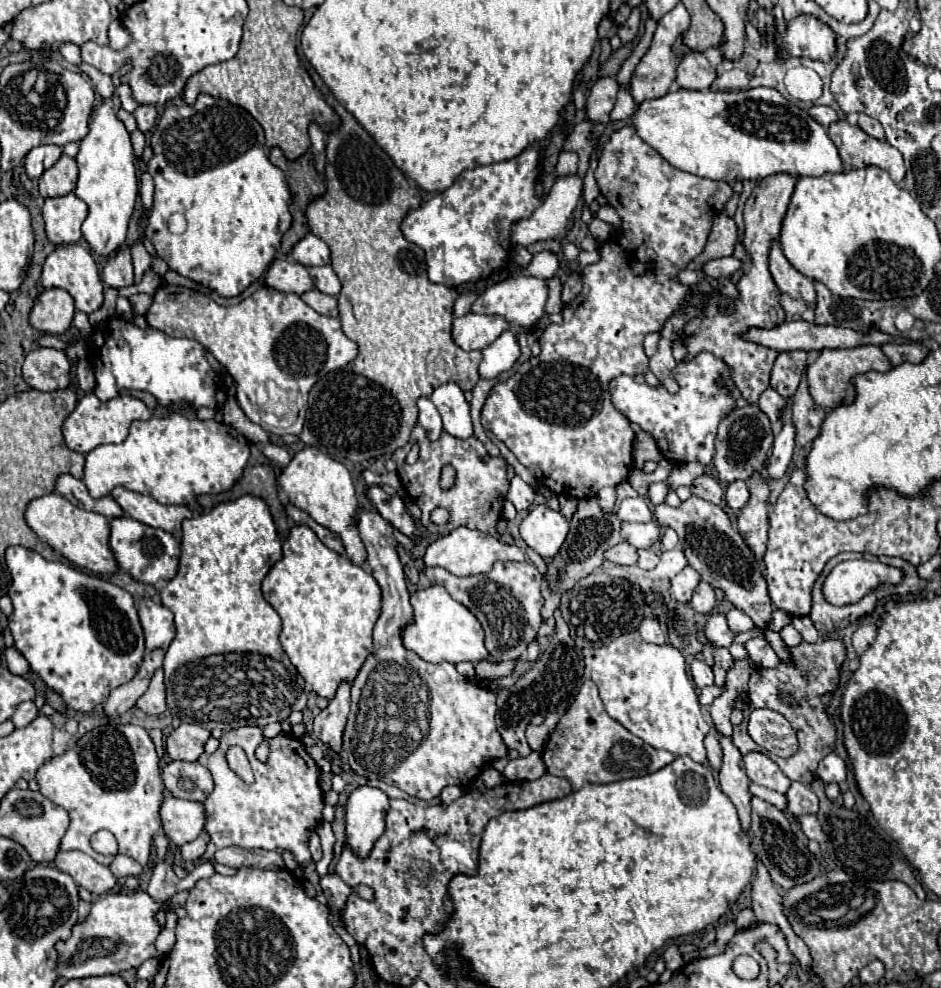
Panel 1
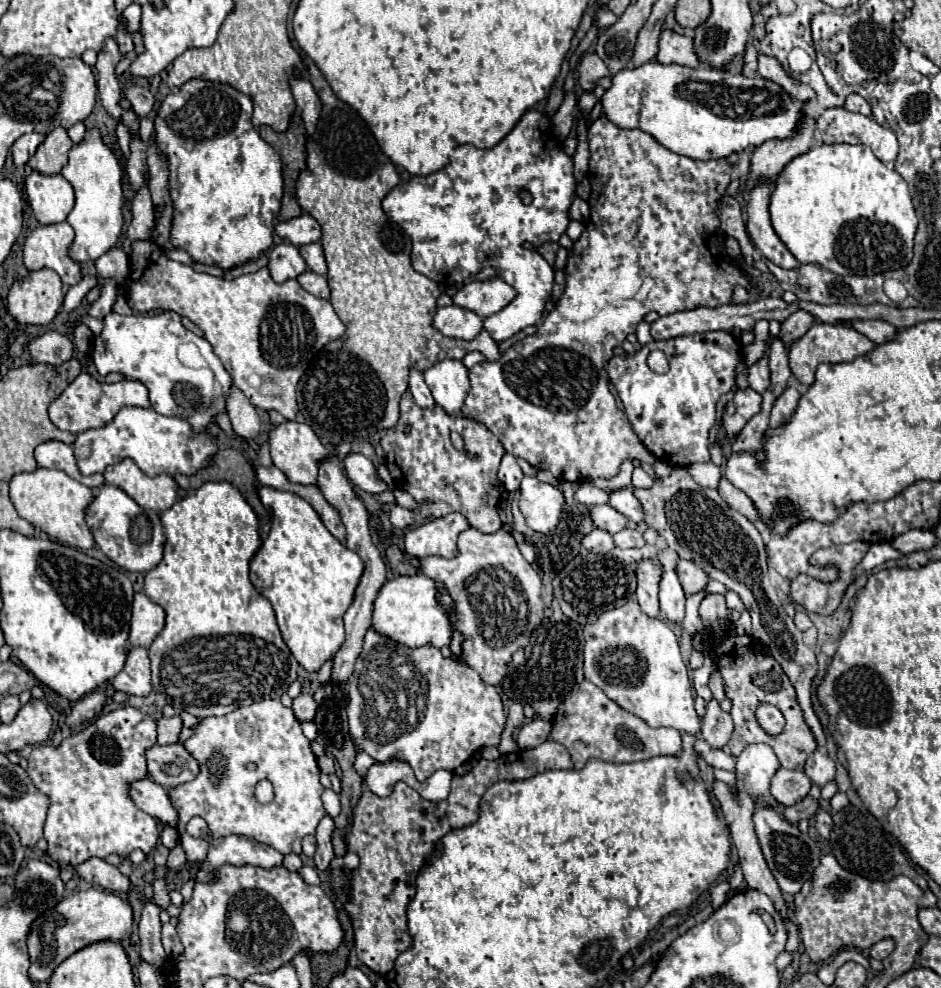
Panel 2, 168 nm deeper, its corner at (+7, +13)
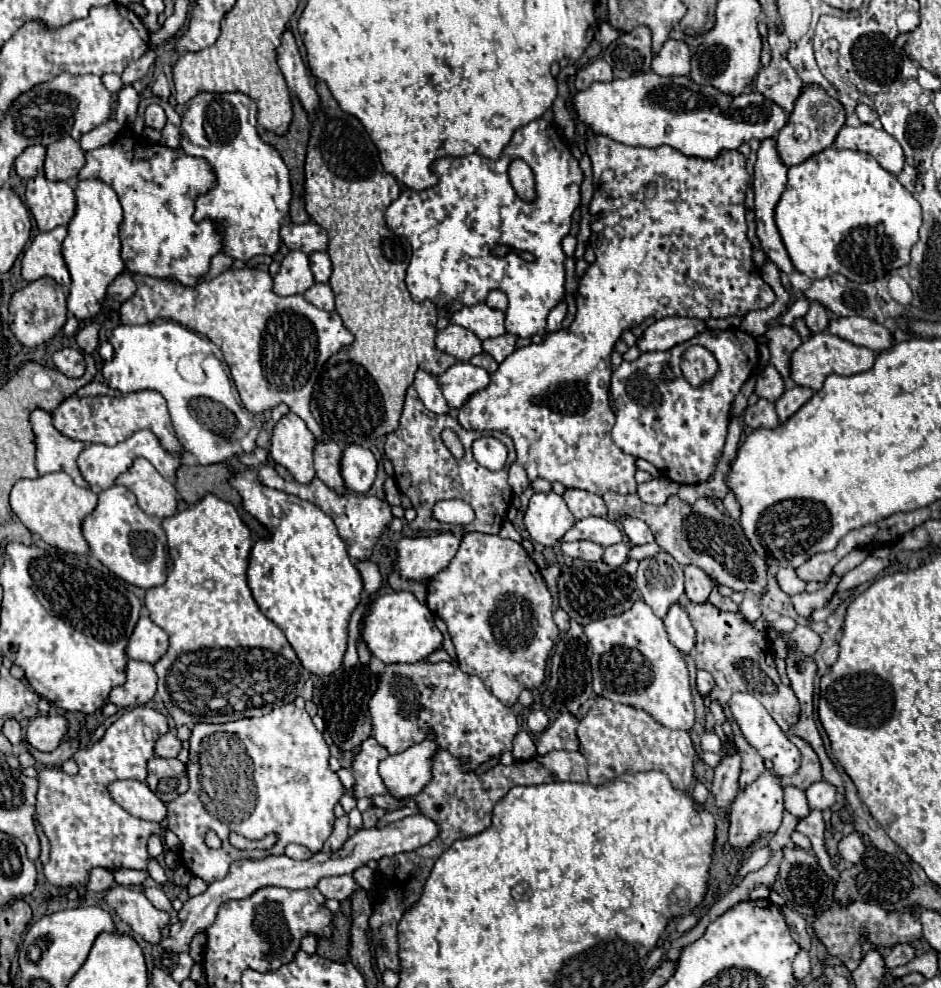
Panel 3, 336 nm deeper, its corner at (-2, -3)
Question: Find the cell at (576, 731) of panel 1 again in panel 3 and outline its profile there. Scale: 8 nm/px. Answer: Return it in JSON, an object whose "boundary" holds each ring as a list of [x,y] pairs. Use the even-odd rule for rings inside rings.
{"boundary":[[[599,698],[581,718],[581,724],[577,728],[577,738],[581,742],[579,752],[589,762],[589,784],[593,786],[613,780],[625,774],[627,770],[665,772],[673,788],[681,792],[689,792],[695,784],[693,766],[697,754],[693,750],[689,734],[685,730],[671,730],[659,724],[651,714],[647,714],[641,708]]]}

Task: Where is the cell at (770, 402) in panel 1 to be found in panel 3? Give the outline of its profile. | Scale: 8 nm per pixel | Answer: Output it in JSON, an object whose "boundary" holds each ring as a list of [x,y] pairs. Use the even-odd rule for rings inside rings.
{"boundary":[[[767,366],[765,372],[757,378],[755,394],[759,398],[765,398],[769,402],[775,402],[777,396],[781,396],[781,392],[785,392],[785,382],[783,382],[781,374],[773,366]]]}

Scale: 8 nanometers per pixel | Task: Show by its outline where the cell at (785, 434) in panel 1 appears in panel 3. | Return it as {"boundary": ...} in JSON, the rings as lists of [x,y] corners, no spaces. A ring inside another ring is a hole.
{"boundary":[[[791,386],[783,392],[783,396],[775,402],[775,408],[777,408],[777,414],[779,414],[779,420],[785,422],[791,414],[795,414],[809,398],[813,396],[813,390],[811,388],[805,388],[805,386]]]}

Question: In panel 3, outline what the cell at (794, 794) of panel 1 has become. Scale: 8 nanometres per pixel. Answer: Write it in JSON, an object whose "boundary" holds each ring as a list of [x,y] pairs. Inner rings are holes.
{"boundary":[[[787,786],[785,788],[785,810],[789,810],[793,816],[801,818],[801,816],[807,816],[811,810],[807,806],[807,800],[805,800],[805,792],[799,790],[799,788],[793,788],[793,786]]]}

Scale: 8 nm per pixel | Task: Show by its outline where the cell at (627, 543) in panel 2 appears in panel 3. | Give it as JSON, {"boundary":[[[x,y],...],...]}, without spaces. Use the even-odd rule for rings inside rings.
{"boundary":[[[623,542],[607,546],[603,552],[603,562],[609,566],[621,566],[627,562],[627,552],[629,552],[629,546]]]}

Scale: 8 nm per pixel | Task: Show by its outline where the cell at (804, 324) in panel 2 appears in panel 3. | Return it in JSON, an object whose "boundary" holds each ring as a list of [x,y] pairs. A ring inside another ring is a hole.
{"boundary":[[[811,302],[811,308],[809,312],[805,314],[805,322],[807,326],[811,328],[811,334],[817,334],[817,332],[823,332],[829,324],[829,314],[827,314],[827,308],[821,304],[821,302]]]}

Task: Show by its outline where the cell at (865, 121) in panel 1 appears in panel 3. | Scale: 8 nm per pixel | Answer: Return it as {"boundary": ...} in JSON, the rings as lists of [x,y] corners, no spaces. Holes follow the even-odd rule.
{"boundary":[[[859,104],[859,106],[855,108],[855,112],[857,112],[859,120],[865,122],[865,124],[873,124],[873,122],[877,120],[877,112],[875,112],[871,106],[867,106],[867,104]]]}

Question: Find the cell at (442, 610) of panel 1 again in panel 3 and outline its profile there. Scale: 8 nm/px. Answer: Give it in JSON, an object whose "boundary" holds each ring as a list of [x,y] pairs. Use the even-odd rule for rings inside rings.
{"boundary":[[[391,592],[377,596],[363,620],[361,638],[367,644],[371,656],[385,664],[419,662],[443,644],[443,636],[433,624],[433,614],[425,604],[419,604],[411,592]]]}

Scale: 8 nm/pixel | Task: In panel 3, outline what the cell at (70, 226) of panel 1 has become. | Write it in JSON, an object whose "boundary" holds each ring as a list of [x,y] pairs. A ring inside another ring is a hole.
{"boundary":[[[43,174],[29,178],[25,200],[35,216],[39,230],[47,232],[55,226],[67,226],[73,218],[73,186],[65,180],[47,180]]]}

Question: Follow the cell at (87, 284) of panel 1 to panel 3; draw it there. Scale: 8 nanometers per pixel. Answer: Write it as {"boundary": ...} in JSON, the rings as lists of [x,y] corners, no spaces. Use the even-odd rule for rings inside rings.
{"boundary":[[[57,226],[49,232],[39,232],[21,260],[21,274],[27,282],[43,276],[53,278],[63,288],[69,288],[71,278],[67,264],[61,256],[61,244],[65,240],[65,226]]]}

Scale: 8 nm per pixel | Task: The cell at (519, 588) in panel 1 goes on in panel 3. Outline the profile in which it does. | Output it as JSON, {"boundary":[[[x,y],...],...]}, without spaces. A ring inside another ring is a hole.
{"boundary":[[[467,532],[461,538],[453,560],[427,582],[427,606],[447,624],[459,668],[481,678],[489,692],[495,694],[505,706],[513,706],[519,700],[521,690],[535,690],[543,684],[549,652],[555,646],[559,628],[553,622],[551,594],[545,580],[519,542],[505,540],[495,534]]]}

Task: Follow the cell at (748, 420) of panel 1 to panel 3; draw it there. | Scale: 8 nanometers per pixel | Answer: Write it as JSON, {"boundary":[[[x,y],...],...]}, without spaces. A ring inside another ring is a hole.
{"boundary":[[[759,398],[757,404],[753,406],[747,406],[745,412],[743,412],[743,420],[749,428],[775,428],[779,424],[779,418],[777,418],[777,412],[775,412],[775,404],[765,400],[765,398]]]}

